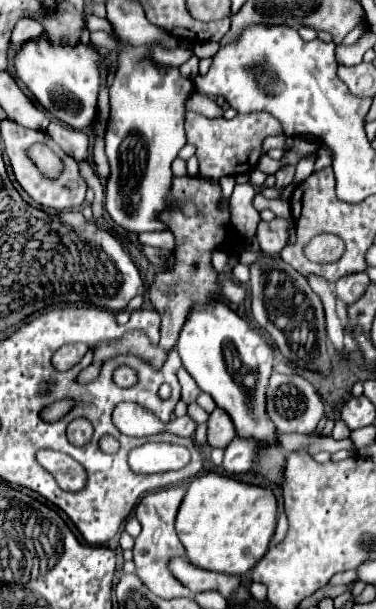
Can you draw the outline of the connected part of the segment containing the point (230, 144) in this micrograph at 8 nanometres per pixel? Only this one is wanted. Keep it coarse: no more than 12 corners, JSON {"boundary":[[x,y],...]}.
{"boundary":[[186,113],[200,177],[250,173],[262,141],[280,135],[268,113],[208,119]]}

